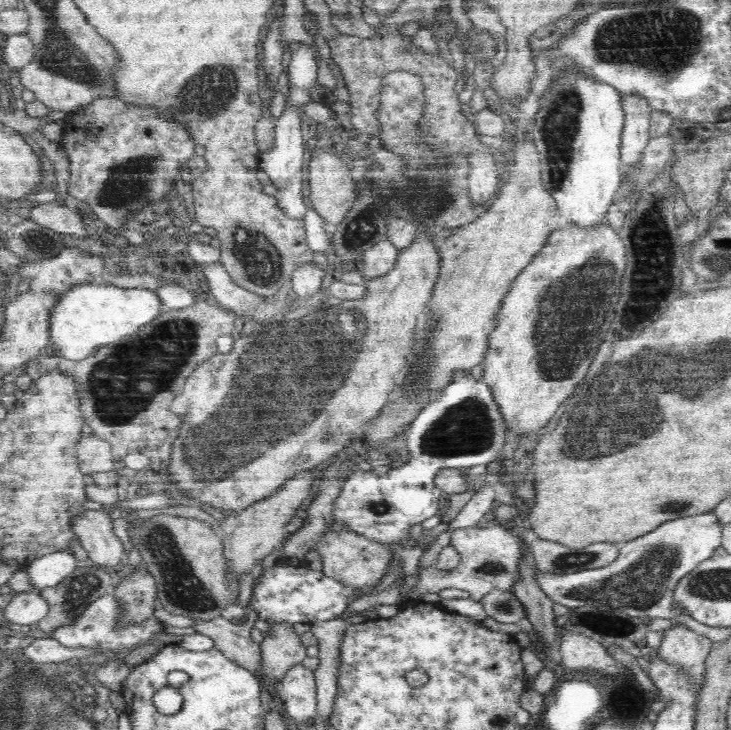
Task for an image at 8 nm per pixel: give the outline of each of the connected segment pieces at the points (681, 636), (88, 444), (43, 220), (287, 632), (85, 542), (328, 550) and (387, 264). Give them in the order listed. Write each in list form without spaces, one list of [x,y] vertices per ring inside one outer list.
[[[674,602],[671,604],[672,610],[679,614],[674,622],[678,626],[662,632],[663,639],[658,656],[668,663],[676,663],[682,669],[689,673],[689,680],[693,686],[697,686],[697,697],[700,696],[700,690],[704,688],[704,674],[706,674],[705,661],[708,654],[712,652],[713,643],[704,636],[691,630],[687,624],[688,614],[675,609]]]
[[[94,434],[83,436],[77,442],[77,463],[87,477],[95,472],[108,472],[118,467],[108,441]]]
[[[30,202],[27,218],[57,232],[58,234],[70,234],[84,240],[88,236],[81,216],[75,210],[66,206],[60,206],[57,202],[38,204]]]
[[[269,623],[272,635],[264,636],[260,644],[262,654],[263,676],[267,678],[267,688],[274,692],[286,679],[286,673],[295,664],[301,663],[307,657],[307,647],[301,642],[301,637],[288,623]]]
[[[84,509],[72,519],[71,525],[75,536],[87,552],[88,560],[108,572],[114,571],[125,555],[125,551],[122,547],[122,539],[114,533],[113,520],[110,519],[108,511]]]
[[[342,529],[340,531],[328,532],[320,542],[316,544],[318,554],[322,559],[322,573],[338,580],[354,589],[364,589],[364,594],[375,590],[385,575],[389,562],[392,561],[394,551],[379,542],[368,540],[351,530]]]
[[[384,239],[378,244],[372,245],[372,248],[361,257],[365,264],[364,272],[362,272],[365,281],[370,282],[374,278],[380,278],[380,276],[384,276],[394,269],[398,253],[399,250],[394,244],[390,243],[389,239]]]

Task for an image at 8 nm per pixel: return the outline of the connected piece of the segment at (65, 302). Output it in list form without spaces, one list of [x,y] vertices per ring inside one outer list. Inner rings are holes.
[[[105,282],[78,284],[78,286],[72,286],[70,292],[62,293],[59,298],[56,298],[55,307],[49,314],[49,340],[54,346],[53,352],[71,361],[81,361],[94,354],[98,347],[125,339],[127,336],[141,331],[143,326],[152,322],[160,313],[163,313],[163,310],[161,300],[156,292],[144,288],[126,290]]]

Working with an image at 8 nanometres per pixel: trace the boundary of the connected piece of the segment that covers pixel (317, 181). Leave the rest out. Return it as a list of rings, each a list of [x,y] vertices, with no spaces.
[[[326,149],[313,152],[310,166],[308,166],[310,171],[309,202],[312,203],[312,208],[322,217],[327,227],[337,227],[356,203],[356,190],[349,168],[350,165],[342,159],[340,153],[330,152]]]

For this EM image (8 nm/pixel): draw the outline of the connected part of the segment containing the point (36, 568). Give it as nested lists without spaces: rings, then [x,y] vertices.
[[[54,551],[32,561],[27,566],[30,589],[36,592],[47,586],[57,585],[68,575],[73,574],[80,562],[70,551]]]

